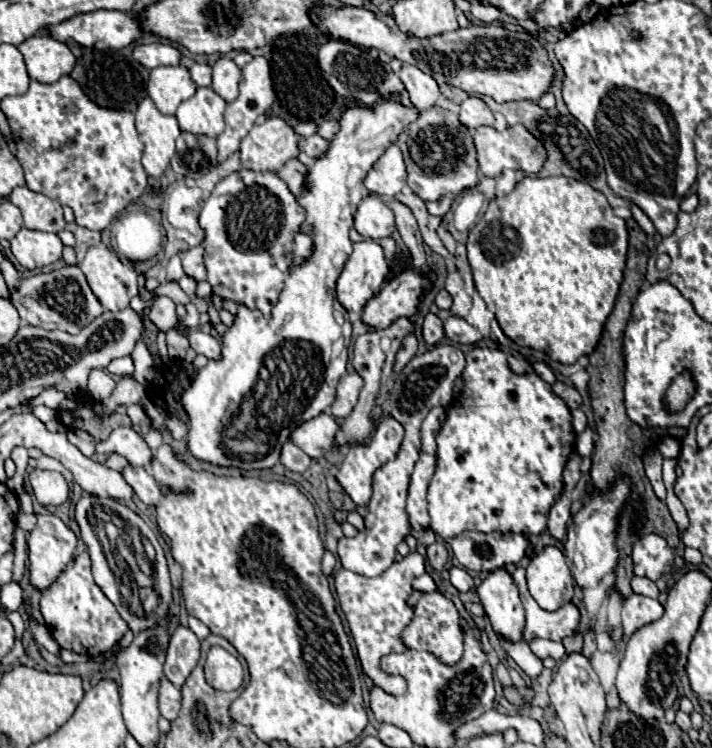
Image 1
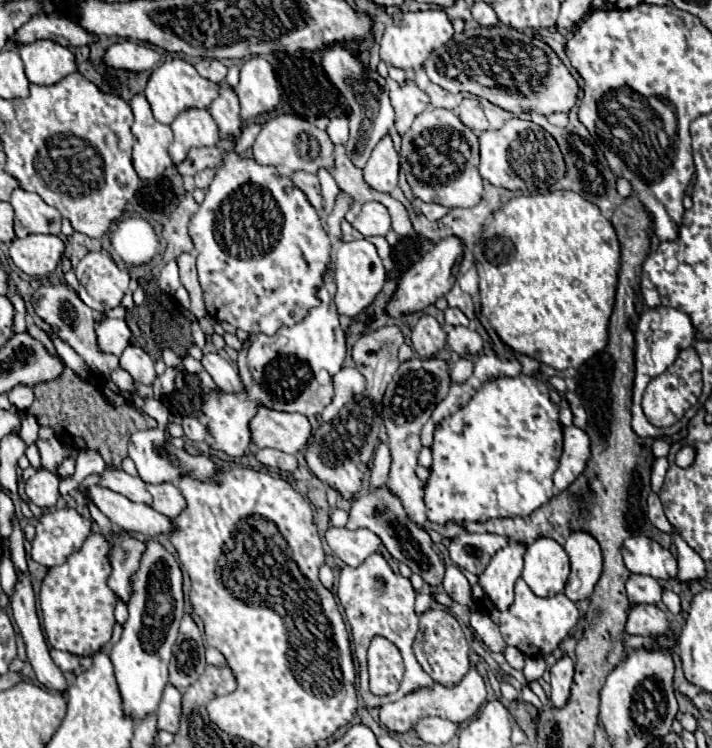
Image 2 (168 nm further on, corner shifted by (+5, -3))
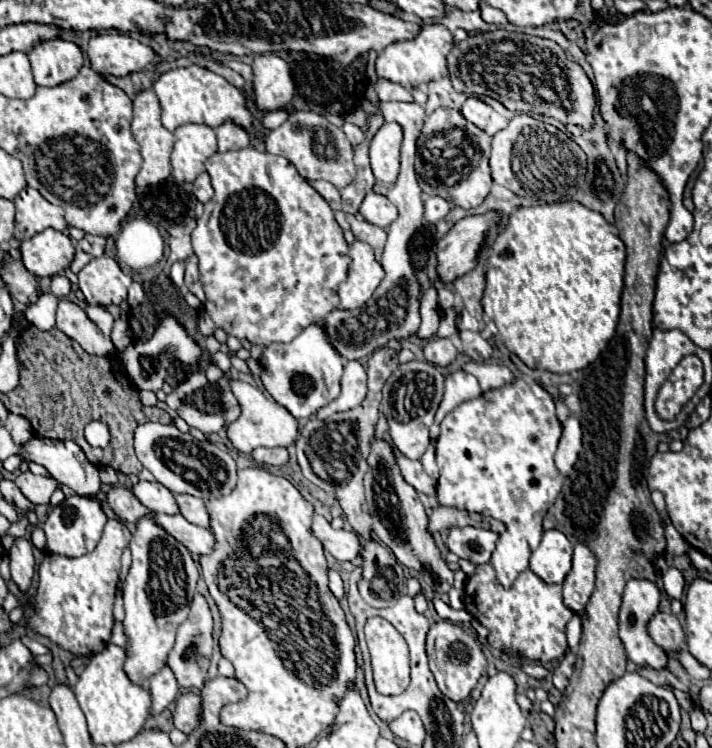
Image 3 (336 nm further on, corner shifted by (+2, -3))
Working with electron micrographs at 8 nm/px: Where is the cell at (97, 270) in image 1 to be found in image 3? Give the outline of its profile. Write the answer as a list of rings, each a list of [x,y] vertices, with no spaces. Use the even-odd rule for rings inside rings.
[[[100,256],[88,262],[78,274],[78,286],[90,304],[120,304],[126,300],[132,278],[124,274],[118,262],[110,256]]]

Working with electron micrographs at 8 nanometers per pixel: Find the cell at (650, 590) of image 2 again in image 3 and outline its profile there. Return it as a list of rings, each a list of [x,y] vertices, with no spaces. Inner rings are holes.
[[[630,580],[622,594],[622,606],[620,606],[620,614],[618,614],[618,636],[622,640],[628,660],[638,668],[664,670],[668,666],[666,652],[650,638],[650,634],[646,630],[646,622],[658,612],[658,602],[660,602],[660,590],[650,580]]]

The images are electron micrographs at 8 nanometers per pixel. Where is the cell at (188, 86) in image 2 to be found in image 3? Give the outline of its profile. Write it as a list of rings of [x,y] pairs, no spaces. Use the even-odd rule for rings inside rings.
[[[192,64],[190,68],[170,70],[154,82],[154,92],[160,98],[162,124],[170,132],[182,124],[206,124],[210,128],[218,128],[222,122],[234,122],[244,128],[250,138],[258,136],[254,132],[254,116],[246,106],[246,94],[206,68]]]

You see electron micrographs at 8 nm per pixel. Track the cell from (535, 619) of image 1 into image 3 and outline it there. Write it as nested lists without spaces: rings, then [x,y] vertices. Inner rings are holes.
[[[488,564],[476,566],[476,572],[468,576],[464,586],[466,610],[488,628],[488,644],[500,652],[508,650],[518,658],[552,662],[566,654],[566,622],[574,616],[562,602],[562,586],[542,582],[532,570],[522,572],[512,588],[502,588],[492,580],[494,568]]]

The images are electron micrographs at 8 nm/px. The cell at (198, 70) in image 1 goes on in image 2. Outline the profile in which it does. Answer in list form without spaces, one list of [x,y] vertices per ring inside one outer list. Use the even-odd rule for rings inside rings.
[[[199,60],[195,64],[195,68],[203,78],[207,78],[211,82],[223,82],[225,74],[227,74],[227,68],[219,60]]]

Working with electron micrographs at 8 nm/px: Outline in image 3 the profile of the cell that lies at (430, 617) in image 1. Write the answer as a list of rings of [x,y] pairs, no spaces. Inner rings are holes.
[[[446,620],[432,624],[426,640],[426,654],[440,692],[456,704],[464,702],[470,696],[470,692],[474,690],[474,686],[478,684],[486,668],[486,656],[482,654],[478,642],[470,634],[466,634],[458,624],[452,624]]]

